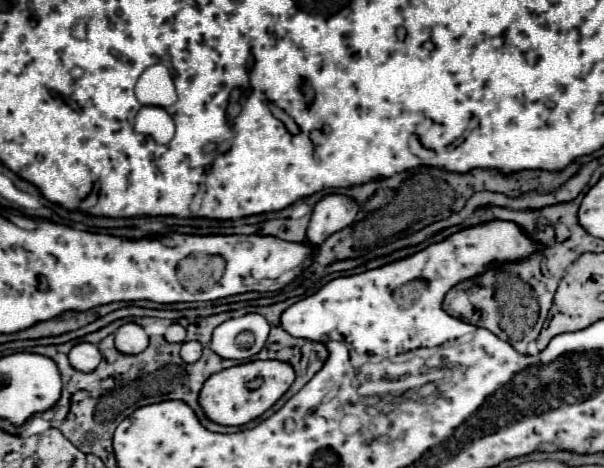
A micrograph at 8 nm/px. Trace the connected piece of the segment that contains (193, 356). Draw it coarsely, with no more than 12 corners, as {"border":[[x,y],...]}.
{"border":[[183,342],[183,362],[197,362],[203,346],[199,342]]}

